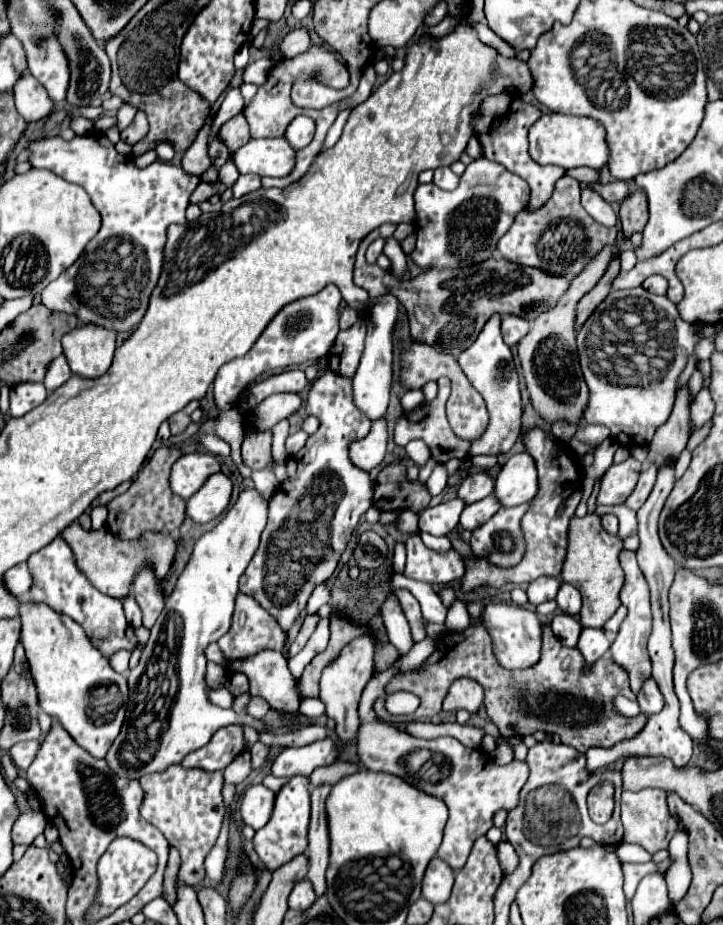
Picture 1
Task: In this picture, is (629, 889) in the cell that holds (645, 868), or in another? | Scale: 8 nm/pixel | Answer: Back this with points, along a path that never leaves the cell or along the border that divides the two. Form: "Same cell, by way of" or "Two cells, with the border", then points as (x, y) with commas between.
Same cell, by way of (630, 872)

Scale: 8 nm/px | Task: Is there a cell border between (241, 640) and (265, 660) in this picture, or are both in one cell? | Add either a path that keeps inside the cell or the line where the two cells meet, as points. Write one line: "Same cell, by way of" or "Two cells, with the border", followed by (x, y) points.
Two cells, with the border (218, 642), (222, 653), (224, 653), (227, 659), (231, 660), (251, 657), (266, 649), (284, 652)

